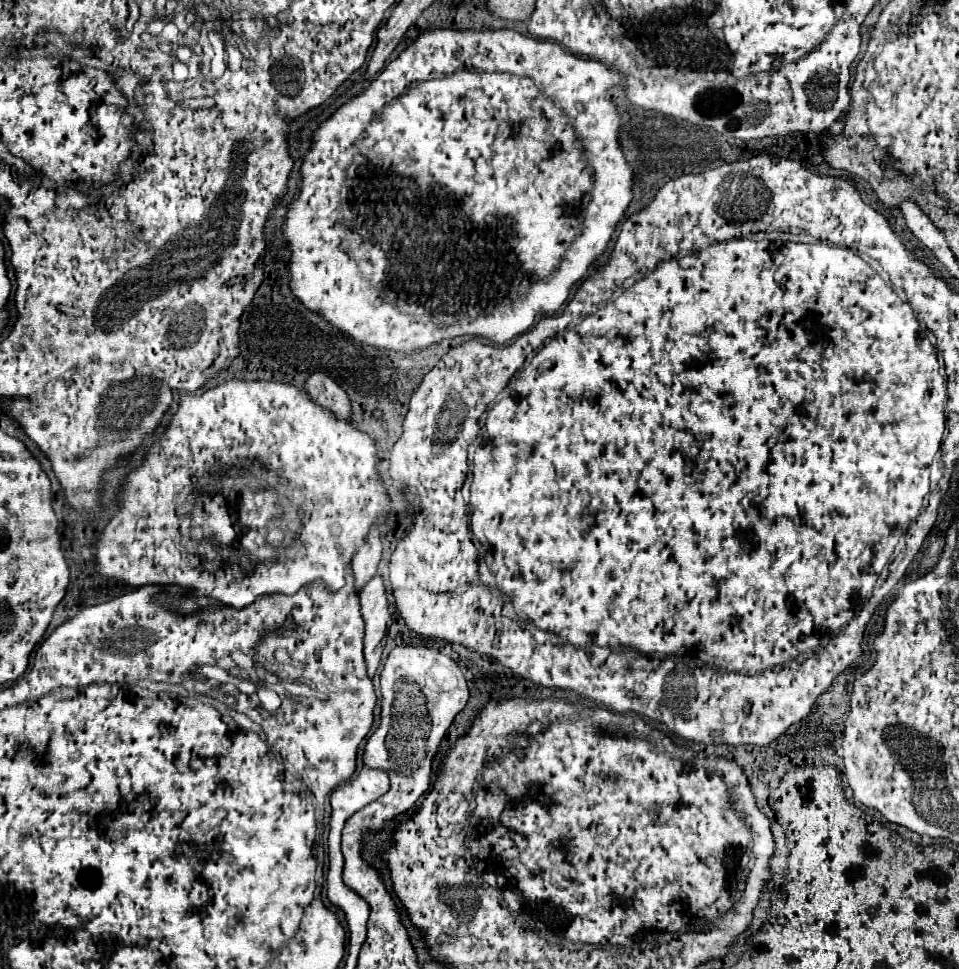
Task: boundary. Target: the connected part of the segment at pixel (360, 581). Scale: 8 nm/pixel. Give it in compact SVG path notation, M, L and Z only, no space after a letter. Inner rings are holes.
M374 528L368 534L366 544L358 550L358 554L352 558L352 572L354 572L354 590L360 592L368 580L374 578L378 562L382 556L382 542L378 536L378 530Z

